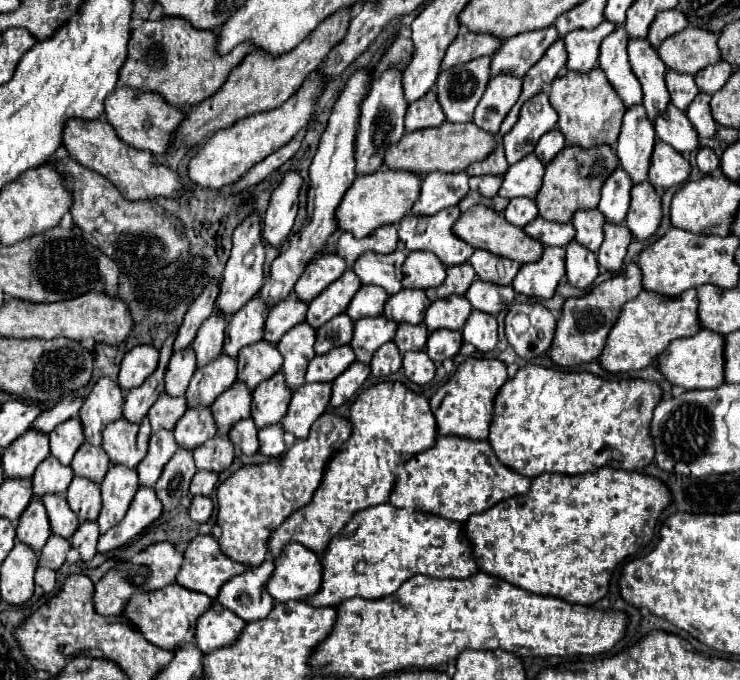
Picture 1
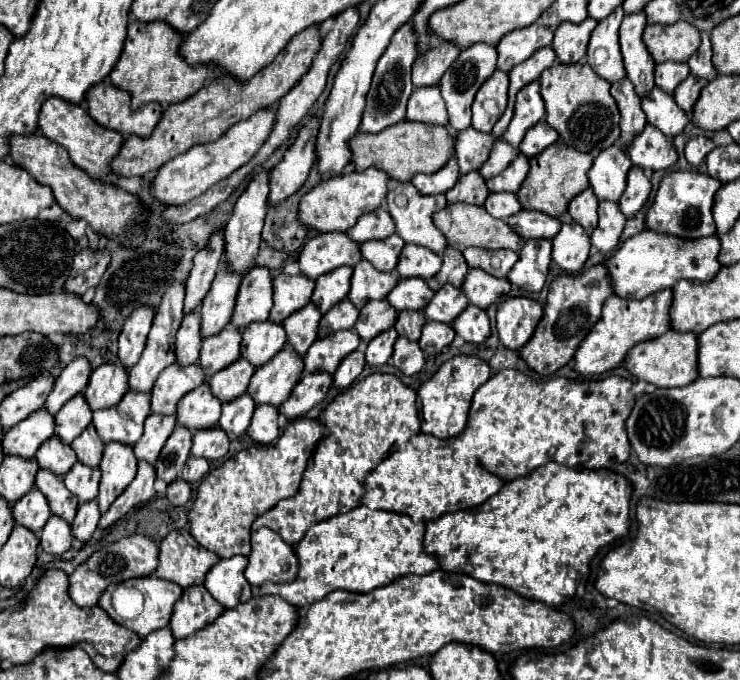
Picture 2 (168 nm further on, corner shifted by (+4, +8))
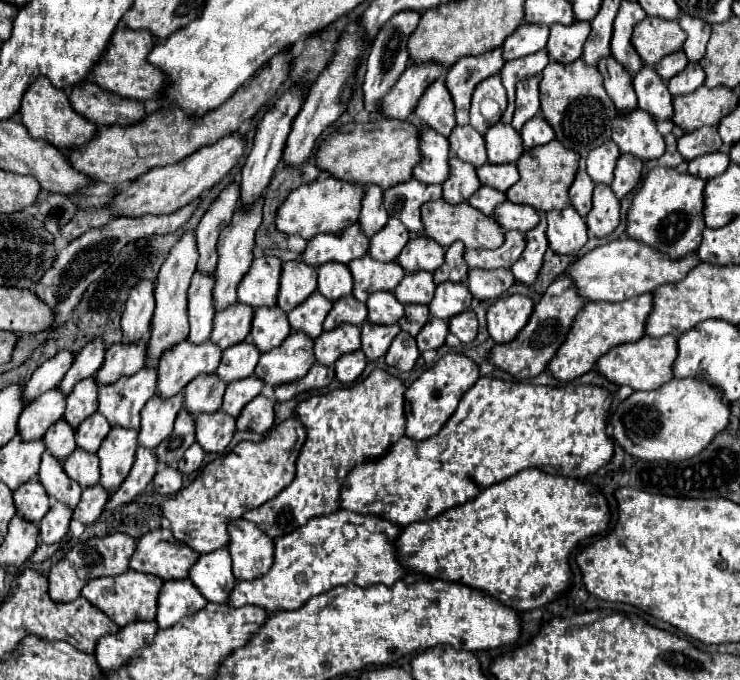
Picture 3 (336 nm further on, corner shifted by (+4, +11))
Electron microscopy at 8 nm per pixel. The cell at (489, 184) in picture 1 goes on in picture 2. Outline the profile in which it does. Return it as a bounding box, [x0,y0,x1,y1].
[480,140,518,180]

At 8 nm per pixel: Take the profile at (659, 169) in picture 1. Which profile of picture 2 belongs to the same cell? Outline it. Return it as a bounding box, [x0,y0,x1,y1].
[626,124,678,170]

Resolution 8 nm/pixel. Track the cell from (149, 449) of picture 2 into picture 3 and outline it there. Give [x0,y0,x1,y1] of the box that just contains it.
[138,393,182,449]

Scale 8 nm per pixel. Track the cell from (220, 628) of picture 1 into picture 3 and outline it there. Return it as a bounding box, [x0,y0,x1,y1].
[156,579,206,629]

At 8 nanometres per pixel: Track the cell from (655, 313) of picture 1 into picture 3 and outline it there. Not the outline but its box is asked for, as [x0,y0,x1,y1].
[546,293,652,381]

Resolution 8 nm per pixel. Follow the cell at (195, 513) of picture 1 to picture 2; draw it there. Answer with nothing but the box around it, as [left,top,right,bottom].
[166,478,192,506]

